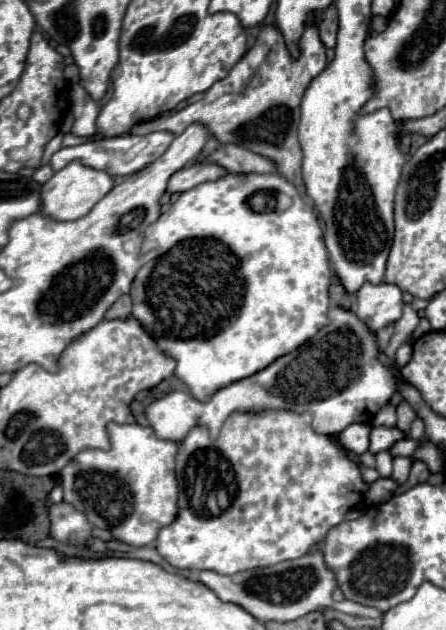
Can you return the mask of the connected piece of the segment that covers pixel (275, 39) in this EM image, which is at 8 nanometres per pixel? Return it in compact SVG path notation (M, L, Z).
M310 16L306 32L300 40L300 58L294 60L284 44L282 34L274 26L264 26L252 50L230 70L230 74L216 82L202 100L192 102L180 110L168 110L152 120L136 124L130 134L148 134L166 130L172 134L184 132L192 122L202 122L220 144L238 144L274 162L278 174L288 178L304 192L302 182L302 150L296 128L300 122L300 100L310 80L326 68L326 48L320 42L314 16Z

